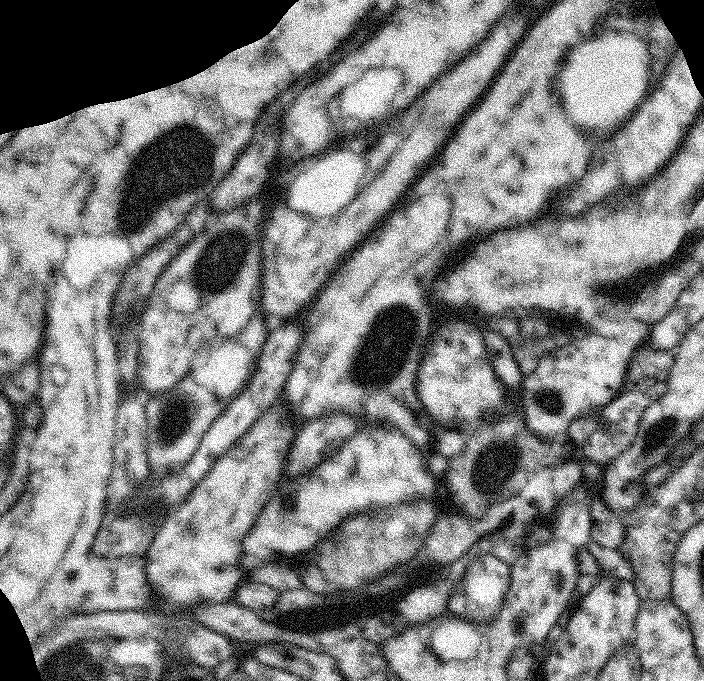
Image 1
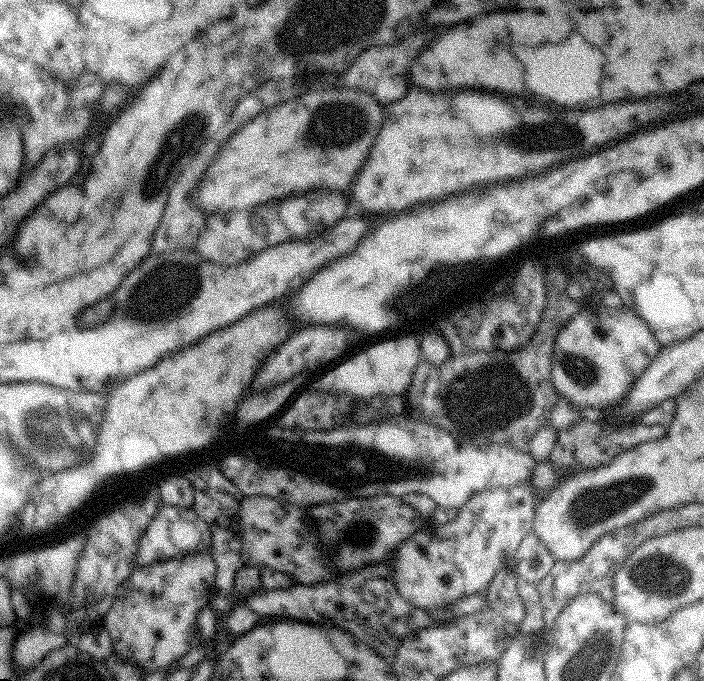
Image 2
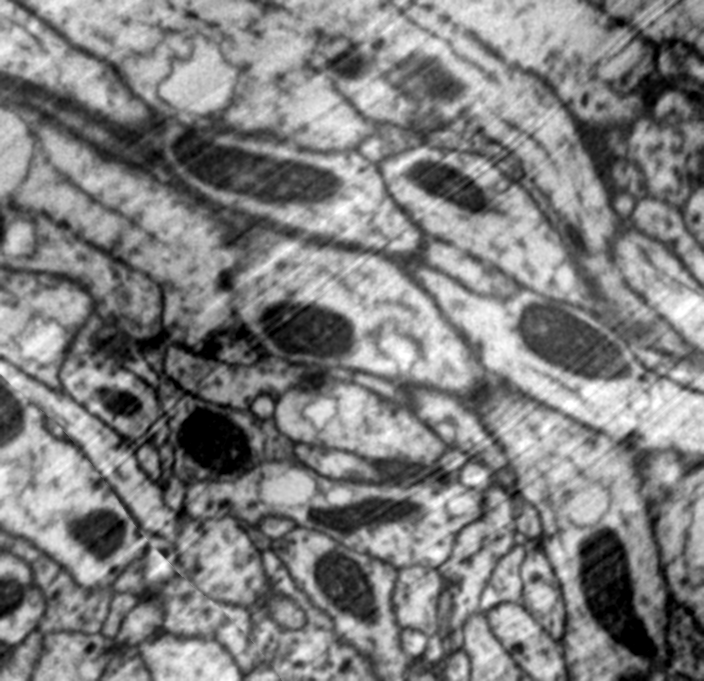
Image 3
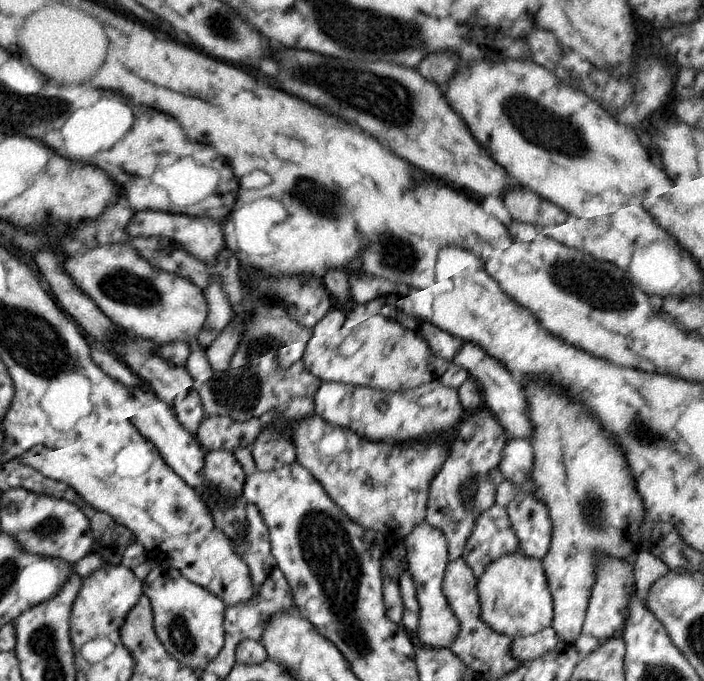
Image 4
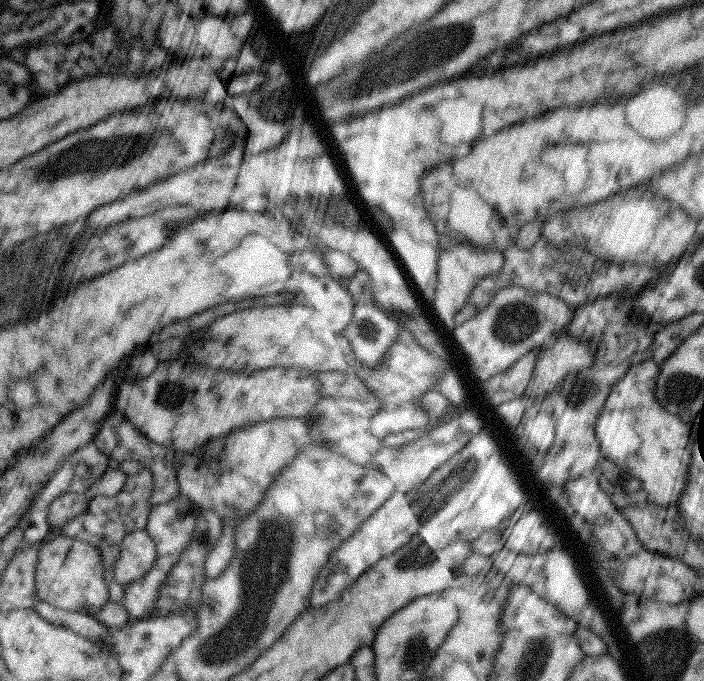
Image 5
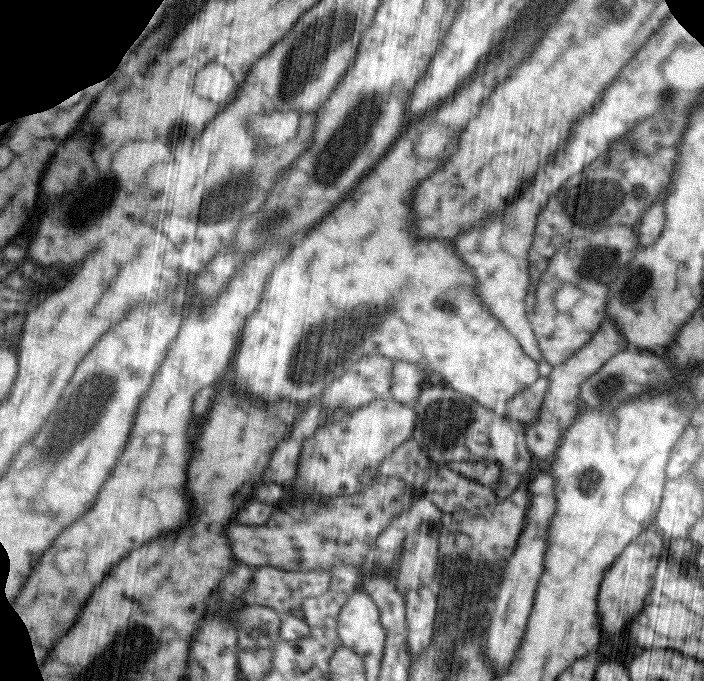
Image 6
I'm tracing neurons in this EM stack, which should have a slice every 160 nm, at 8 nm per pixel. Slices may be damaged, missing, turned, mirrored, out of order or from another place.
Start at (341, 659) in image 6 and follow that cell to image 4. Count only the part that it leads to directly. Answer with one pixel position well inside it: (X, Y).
(487, 656)

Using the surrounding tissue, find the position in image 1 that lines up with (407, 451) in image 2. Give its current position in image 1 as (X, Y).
(465, 541)

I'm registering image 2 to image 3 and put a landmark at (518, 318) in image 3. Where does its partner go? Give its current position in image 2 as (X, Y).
(204, 273)

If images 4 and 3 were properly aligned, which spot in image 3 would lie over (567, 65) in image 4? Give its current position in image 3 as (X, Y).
(510, 151)

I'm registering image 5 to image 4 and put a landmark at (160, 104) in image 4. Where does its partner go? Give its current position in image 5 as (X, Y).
(509, 133)

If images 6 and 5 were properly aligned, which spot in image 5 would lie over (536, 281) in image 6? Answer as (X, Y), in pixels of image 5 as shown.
(474, 304)

